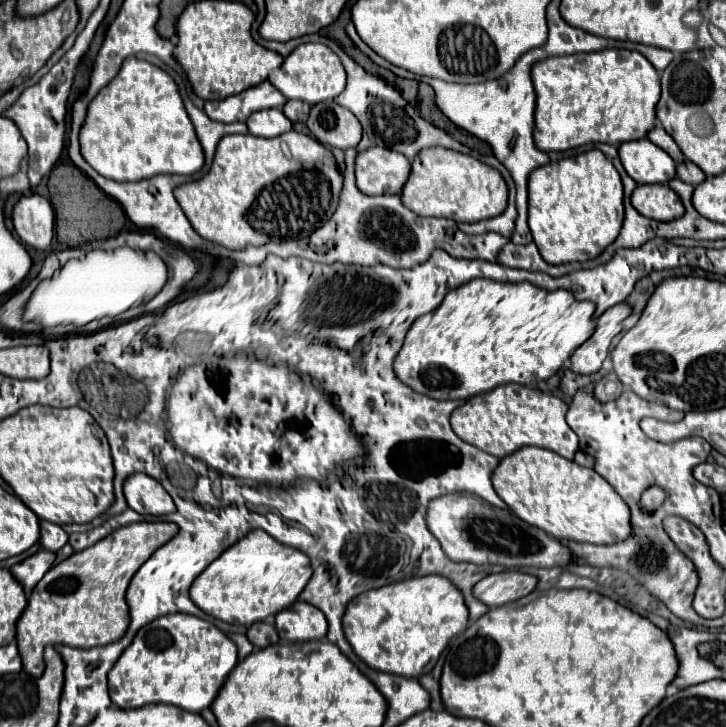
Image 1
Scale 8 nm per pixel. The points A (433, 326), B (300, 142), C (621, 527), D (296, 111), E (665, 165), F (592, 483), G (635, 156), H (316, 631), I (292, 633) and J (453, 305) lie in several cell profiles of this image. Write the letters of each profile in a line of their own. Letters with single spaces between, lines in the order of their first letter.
A J
B
C F
D
E G
H I

